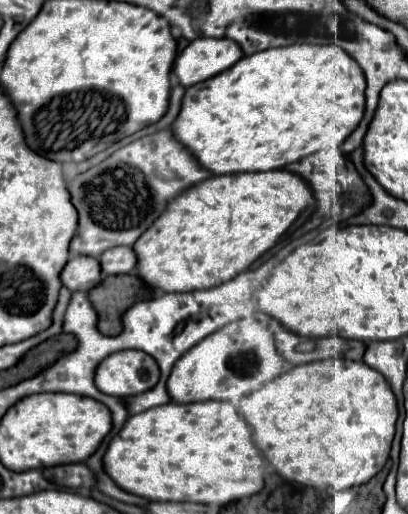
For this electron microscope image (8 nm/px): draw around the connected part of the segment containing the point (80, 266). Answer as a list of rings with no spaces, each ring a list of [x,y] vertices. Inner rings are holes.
[[[73,257],[61,271],[61,281],[71,291],[89,291],[101,283],[101,267],[95,257]]]

